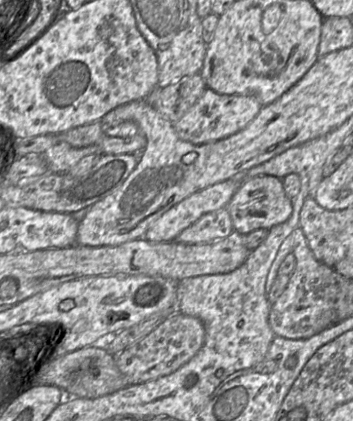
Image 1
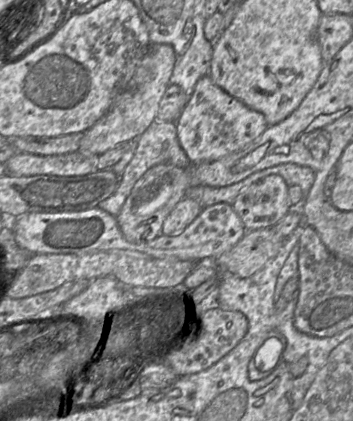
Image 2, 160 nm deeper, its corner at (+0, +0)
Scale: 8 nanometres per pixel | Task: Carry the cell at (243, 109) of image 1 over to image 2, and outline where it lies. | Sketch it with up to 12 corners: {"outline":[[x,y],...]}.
{"outline":[[209,75],[176,121],[192,164],[242,150],[268,126]]}

